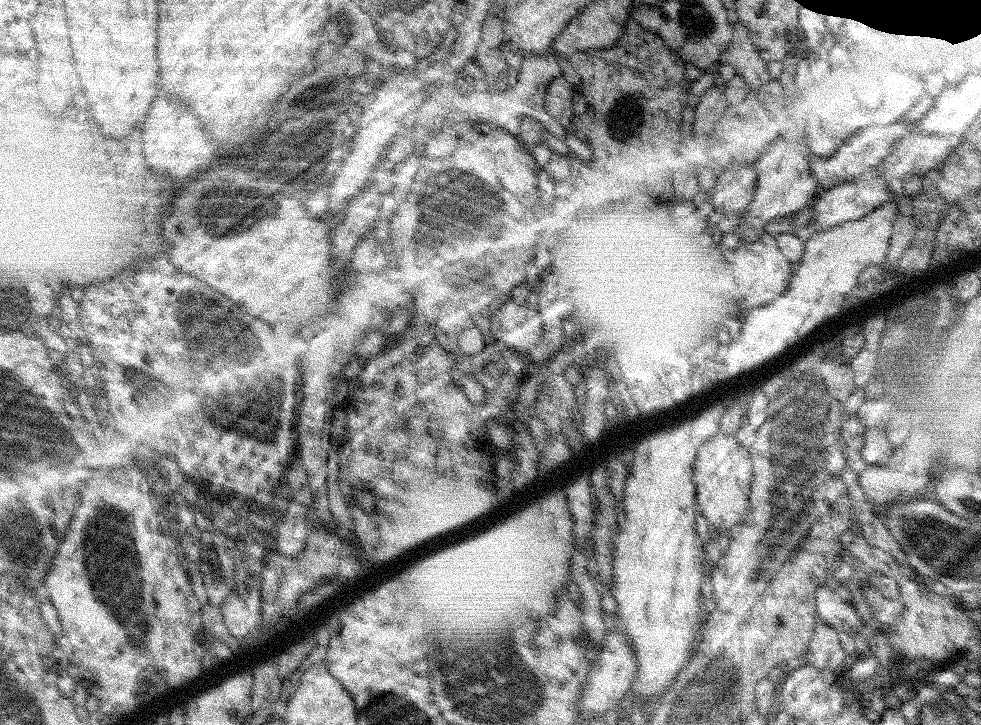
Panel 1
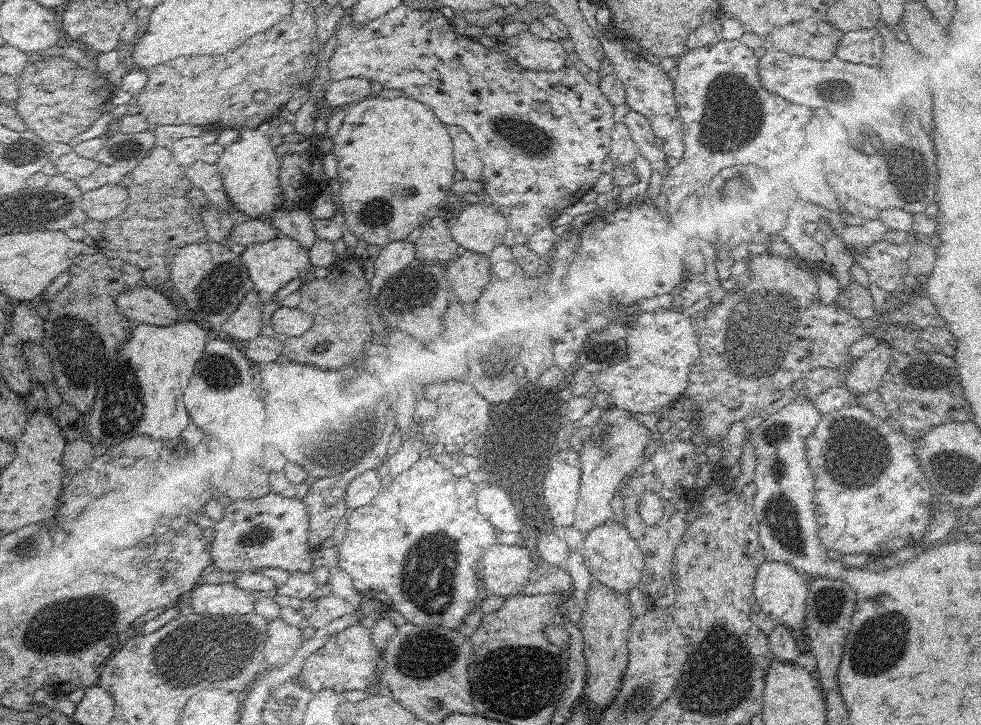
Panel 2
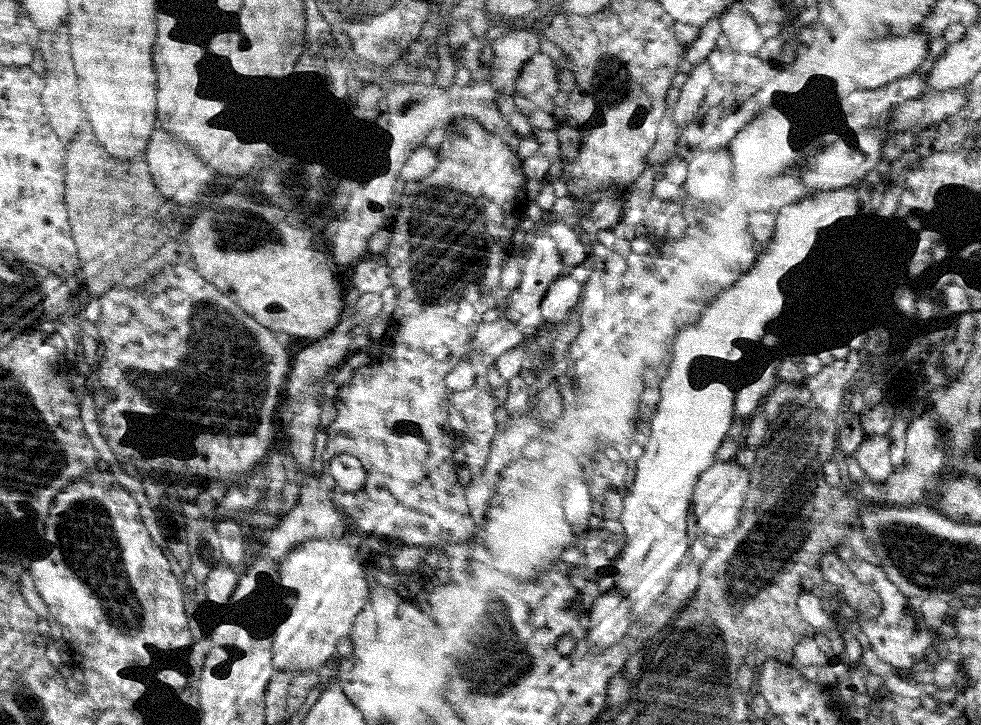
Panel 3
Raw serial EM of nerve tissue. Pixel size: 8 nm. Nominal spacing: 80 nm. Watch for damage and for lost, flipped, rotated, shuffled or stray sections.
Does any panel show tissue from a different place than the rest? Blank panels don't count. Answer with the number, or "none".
2

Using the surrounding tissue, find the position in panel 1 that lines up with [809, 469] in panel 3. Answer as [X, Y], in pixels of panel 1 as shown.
[814, 448]

